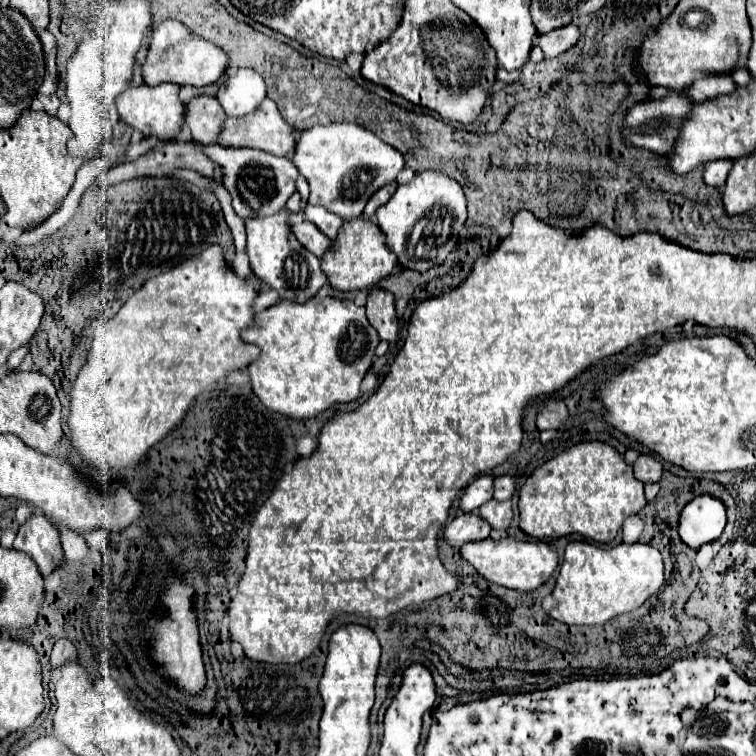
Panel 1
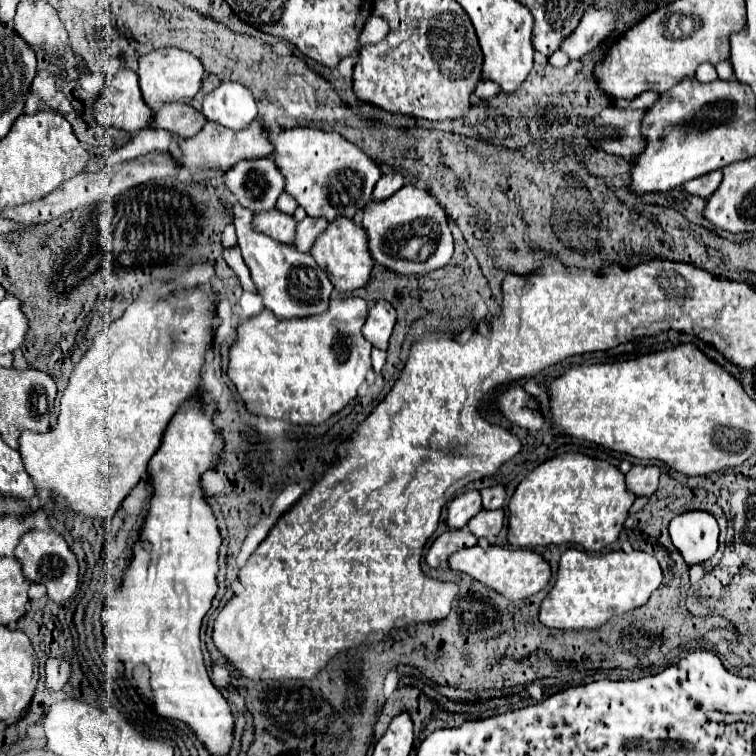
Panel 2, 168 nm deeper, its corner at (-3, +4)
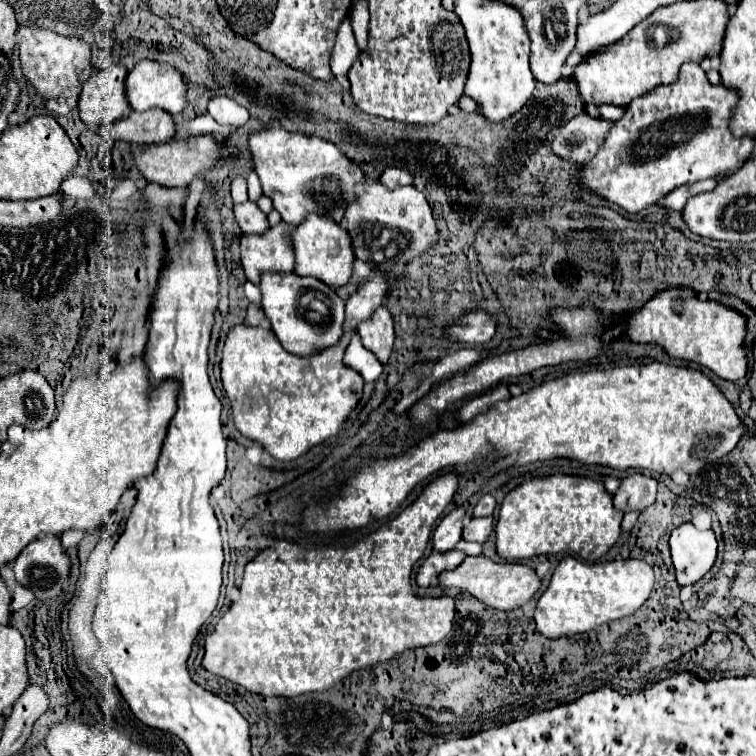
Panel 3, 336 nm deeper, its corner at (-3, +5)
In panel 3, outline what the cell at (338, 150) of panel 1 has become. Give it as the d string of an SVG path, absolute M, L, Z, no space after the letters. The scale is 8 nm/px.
M262 129L254 131L250 135L250 151L252 159L256 161L256 173L260 177L264 195L268 195L274 201L274 209L282 215L286 223L300 223L308 213L320 213L320 217L332 217L336 223L342 221L344 209L356 199L356 185L366 185L368 177L362 171L358 163L352 163L332 141L314 137L314 135L302 135L302 133L290 133L286 129Z

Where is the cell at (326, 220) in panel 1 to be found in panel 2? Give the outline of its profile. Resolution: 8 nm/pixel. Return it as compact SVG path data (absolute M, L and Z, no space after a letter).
M304 218L296 226L296 240L292 242L292 246L298 252L308 252L312 242L320 236L320 230L324 230L324 226L328 226L328 222L324 222L322 218Z

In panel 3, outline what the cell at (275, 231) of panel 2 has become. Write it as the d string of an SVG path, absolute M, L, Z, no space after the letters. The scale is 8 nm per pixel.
M246 201L242 205L234 205L236 221L244 235L262 235L268 231L268 217L258 209L256 203Z

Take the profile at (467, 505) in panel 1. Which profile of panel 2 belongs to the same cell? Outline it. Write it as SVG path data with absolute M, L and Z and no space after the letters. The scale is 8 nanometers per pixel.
M468 490L460 496L456 496L450 506L448 506L448 518L446 524L450 530L460 530L468 524L468 520L480 512L480 492L476 490Z

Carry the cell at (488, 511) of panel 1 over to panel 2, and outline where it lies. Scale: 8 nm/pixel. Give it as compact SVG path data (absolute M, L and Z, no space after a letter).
M482 510L468 522L468 530L476 538L488 538L488 540L492 540L502 530L502 526L504 526L502 510Z

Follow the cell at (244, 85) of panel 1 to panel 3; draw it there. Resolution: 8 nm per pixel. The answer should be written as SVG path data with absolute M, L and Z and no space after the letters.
M218 95L212 97L208 103L208 113L222 125L228 125L232 129L240 129L248 123L250 113L246 107L238 105L234 99L226 97L226 95Z

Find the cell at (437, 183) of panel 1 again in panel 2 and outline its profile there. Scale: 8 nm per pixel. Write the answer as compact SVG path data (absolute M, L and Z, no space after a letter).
M406 184L396 194L392 194L392 198L380 202L372 200L368 206L364 206L362 228L368 234L368 250L372 260L398 274L428 274L442 268L454 254L454 242L450 242L452 236L448 230L444 208L430 192L416 188L414 184Z

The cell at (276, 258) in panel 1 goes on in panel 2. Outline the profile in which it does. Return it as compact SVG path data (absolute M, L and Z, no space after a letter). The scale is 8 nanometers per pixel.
M232 210L234 226L238 234L238 246L242 250L242 258L252 274L252 280L262 296L264 306L280 320L290 318L308 318L316 314L324 314L328 310L332 282L320 270L310 254L300 254L292 250L290 244L280 244L264 234L256 234L250 226L252 212L250 210Z

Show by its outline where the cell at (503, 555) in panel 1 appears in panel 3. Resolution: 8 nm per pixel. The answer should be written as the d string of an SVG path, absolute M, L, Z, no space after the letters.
M484 555L466 557L456 569L440 573L438 579L440 579L440 587L444 589L456 587L460 591L468 591L470 595L478 597L486 605L492 605L494 609L500 611L510 611L524 605L540 589L540 577L526 563L496 563Z

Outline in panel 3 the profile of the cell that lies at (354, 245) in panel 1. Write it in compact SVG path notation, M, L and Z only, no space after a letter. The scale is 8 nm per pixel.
M316 213L308 215L308 219L296 227L296 231L292 233L292 239L294 239L294 249L296 249L294 271L298 275L312 275L316 279L320 277L320 281L324 281L326 285L334 289L348 283L354 271L352 241L348 237L348 231L340 227L336 221L332 221L332 217L330 219L320 217Z

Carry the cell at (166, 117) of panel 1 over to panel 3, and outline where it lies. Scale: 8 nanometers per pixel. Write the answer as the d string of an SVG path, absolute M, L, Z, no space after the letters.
M112 65L94 73L84 83L78 109L80 119L86 125L108 125L110 121L120 121L128 117L132 107L126 99L126 75L126 67Z

